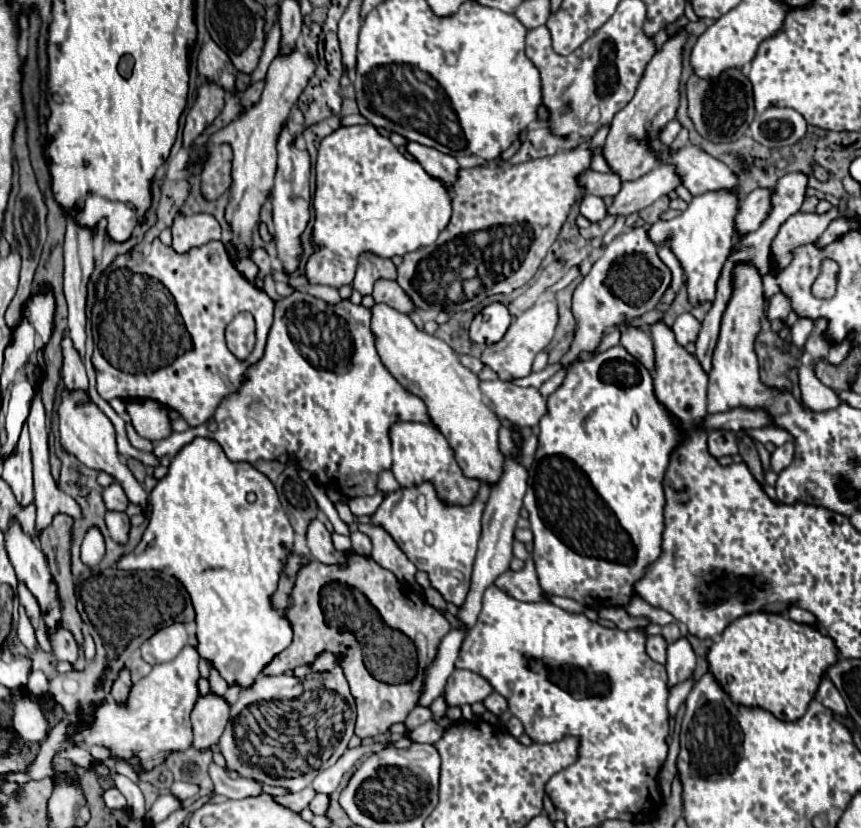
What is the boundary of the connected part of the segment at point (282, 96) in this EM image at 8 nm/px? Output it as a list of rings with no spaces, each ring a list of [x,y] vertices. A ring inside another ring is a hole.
[[[294,50],[290,56],[276,56],[266,74],[266,88],[262,98],[258,100],[252,110],[244,112],[238,120],[230,122],[226,128],[216,132],[210,140],[224,140],[232,146],[234,162],[232,162],[232,188],[230,188],[230,202],[226,206],[226,222],[232,228],[232,240],[226,244],[226,250],[236,250],[236,256],[230,256],[232,262],[242,258],[250,258],[254,252],[252,246],[252,232],[260,220],[260,208],[266,202],[276,174],[276,138],[282,130],[284,122],[288,120],[290,106],[298,100],[300,92],[304,90],[308,78],[314,74],[314,62]]]

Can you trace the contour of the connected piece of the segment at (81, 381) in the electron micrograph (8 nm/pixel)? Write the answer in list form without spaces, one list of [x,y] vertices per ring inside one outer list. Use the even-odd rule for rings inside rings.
[[[68,336],[62,340],[62,352],[64,352],[64,368],[62,368],[62,382],[64,388],[70,392],[86,392],[88,390],[88,376],[84,370],[84,364],[78,356],[78,352],[72,348],[72,342]]]

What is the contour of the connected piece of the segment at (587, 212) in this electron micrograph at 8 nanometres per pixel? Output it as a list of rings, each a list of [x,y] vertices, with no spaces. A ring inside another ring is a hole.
[[[586,194],[582,198],[582,204],[580,204],[580,214],[584,218],[588,218],[590,222],[600,222],[600,220],[606,218],[606,204],[604,204],[602,198]]]

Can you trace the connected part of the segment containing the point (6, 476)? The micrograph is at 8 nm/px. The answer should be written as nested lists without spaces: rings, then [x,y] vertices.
[[[24,426],[22,436],[16,446],[16,454],[4,460],[2,480],[6,480],[16,494],[20,504],[30,504],[34,500],[34,488],[32,488],[32,460],[30,460],[30,438],[28,428]]]

